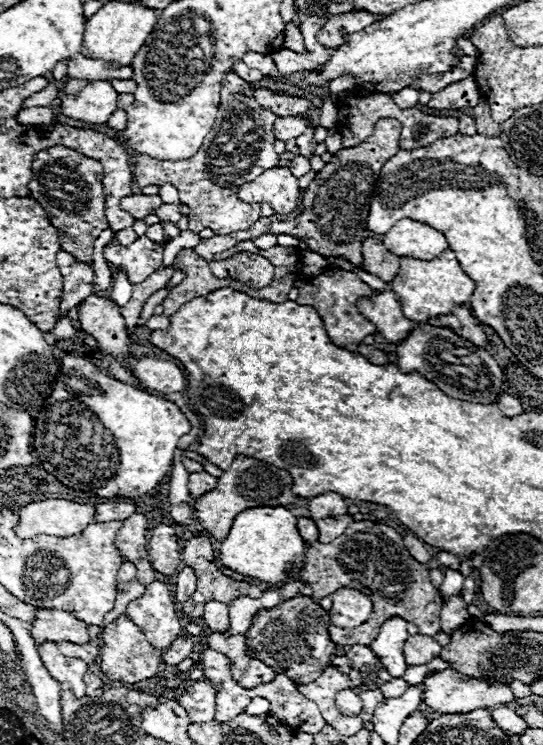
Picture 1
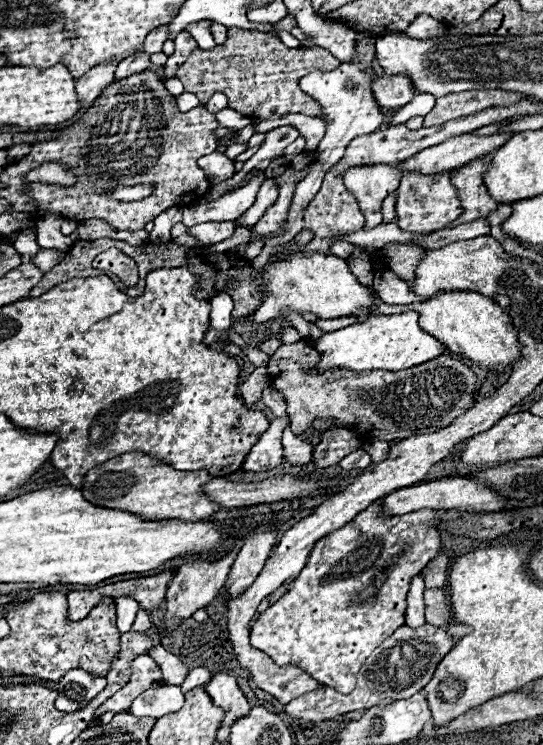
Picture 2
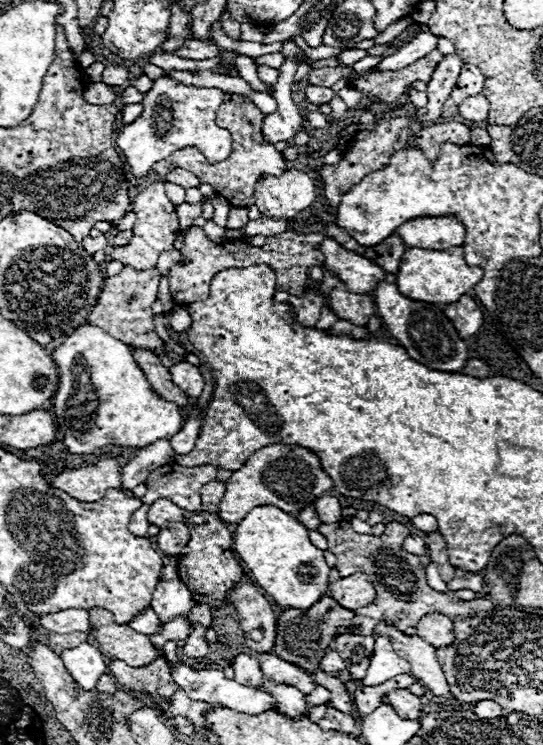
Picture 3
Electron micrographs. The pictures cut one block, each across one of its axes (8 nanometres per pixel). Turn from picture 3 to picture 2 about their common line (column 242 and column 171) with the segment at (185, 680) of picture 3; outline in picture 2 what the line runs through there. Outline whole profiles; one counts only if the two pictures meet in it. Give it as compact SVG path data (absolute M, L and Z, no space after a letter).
M158 686L136 696L128 708L128 714L158 718L170 712L178 712L182 704L184 704L184 694L180 686Z

